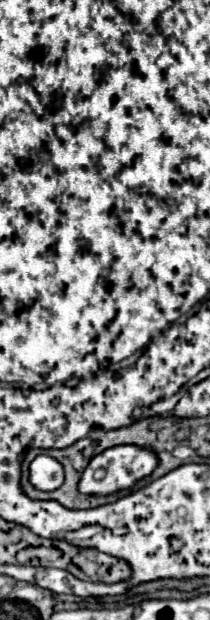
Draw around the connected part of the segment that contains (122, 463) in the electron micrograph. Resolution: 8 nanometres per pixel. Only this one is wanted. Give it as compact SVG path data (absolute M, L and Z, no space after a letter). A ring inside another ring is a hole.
M114 446L106 452L92 458L84 476L78 484L78 490L84 494L114 494L118 490L134 486L140 478L152 474L158 466L158 458L154 452L144 450L140 446ZM104 470L104 478L96 480L94 472Z

